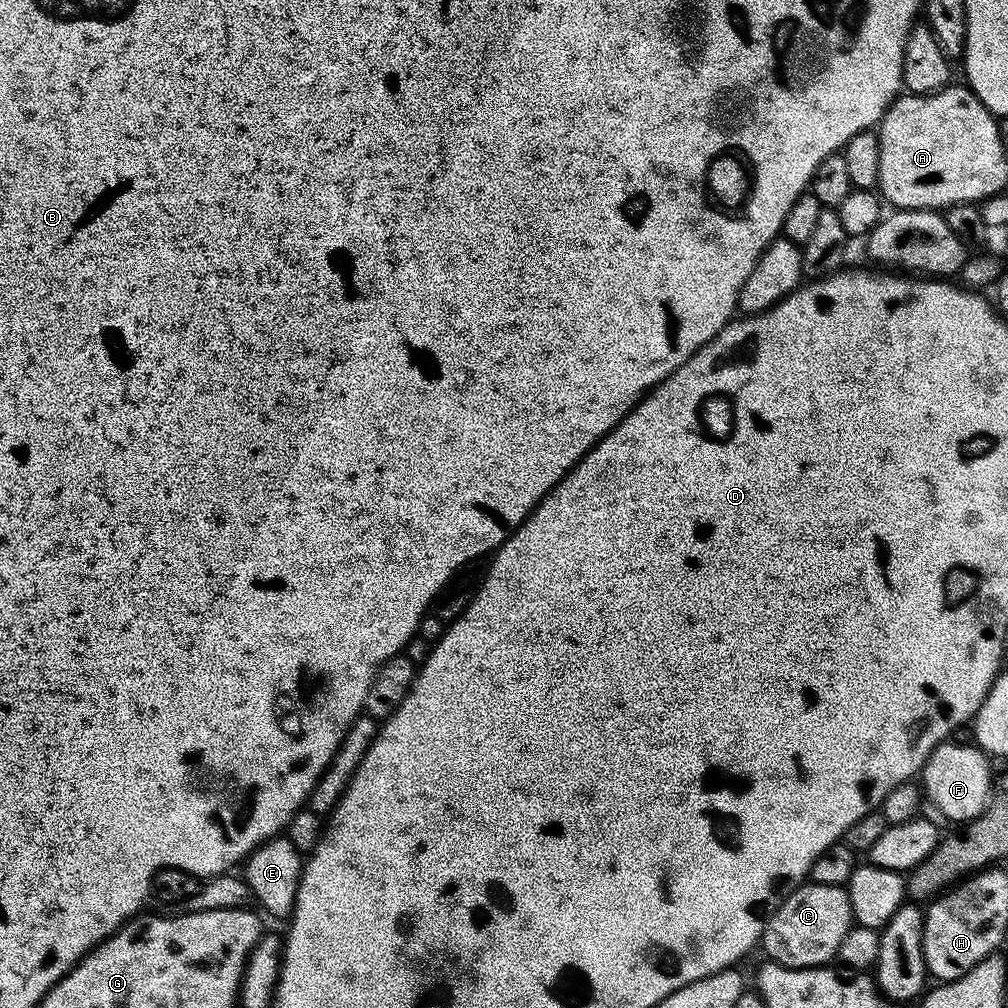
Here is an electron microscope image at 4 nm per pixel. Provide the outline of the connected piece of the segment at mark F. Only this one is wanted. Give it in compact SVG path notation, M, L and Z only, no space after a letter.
M952 743L939 744L932 751L922 769L922 777L924 776L922 788L930 803L938 806L938 810L946 814L949 822L967 822L981 816L994 795L993 761L987 752L971 743L968 743L969 745Z

